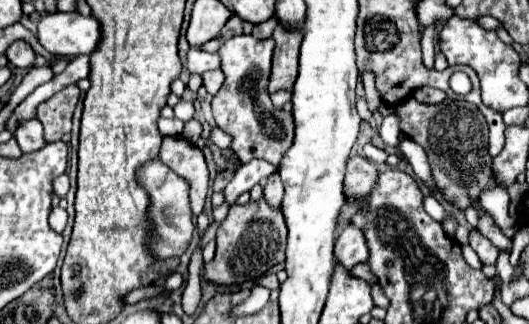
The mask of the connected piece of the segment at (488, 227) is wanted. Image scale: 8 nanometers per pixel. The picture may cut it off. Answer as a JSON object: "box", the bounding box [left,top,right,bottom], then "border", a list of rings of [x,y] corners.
{"box":[472,200,512,250],"border":[[[472,200],[472,208],[478,212],[478,232],[482,234],[482,236],[486,236],[496,248],[510,248],[512,250],[512,240],[510,238],[506,238],[504,234],[502,234],[502,230],[498,228],[498,224],[496,224],[496,220],[492,218],[492,214],[488,214],[482,206],[480,206],[480,202],[478,200]]]}

